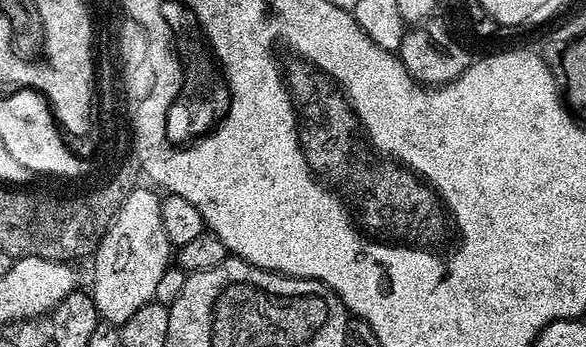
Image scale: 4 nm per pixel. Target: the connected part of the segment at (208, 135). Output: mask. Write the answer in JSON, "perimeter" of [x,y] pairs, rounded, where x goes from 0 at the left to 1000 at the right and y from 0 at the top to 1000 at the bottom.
{"perimeter":[[[314,72],[299,81],[300,153],[307,161],[314,193],[314,236],[319,259],[328,259],[328,297],[334,311],[328,320],[328,357],[321,366],[323,401],[314,403],[314,435],[334,435],[338,406],[355,412],[355,401],[369,401],[382,366],[389,366],[389,343],[396,343],[396,308],[403,308],[403,262],[396,262],[396,216],[389,216],[389,190],[375,147],[369,147],[369,124],[362,124],[362,101],[340,72]]]}

